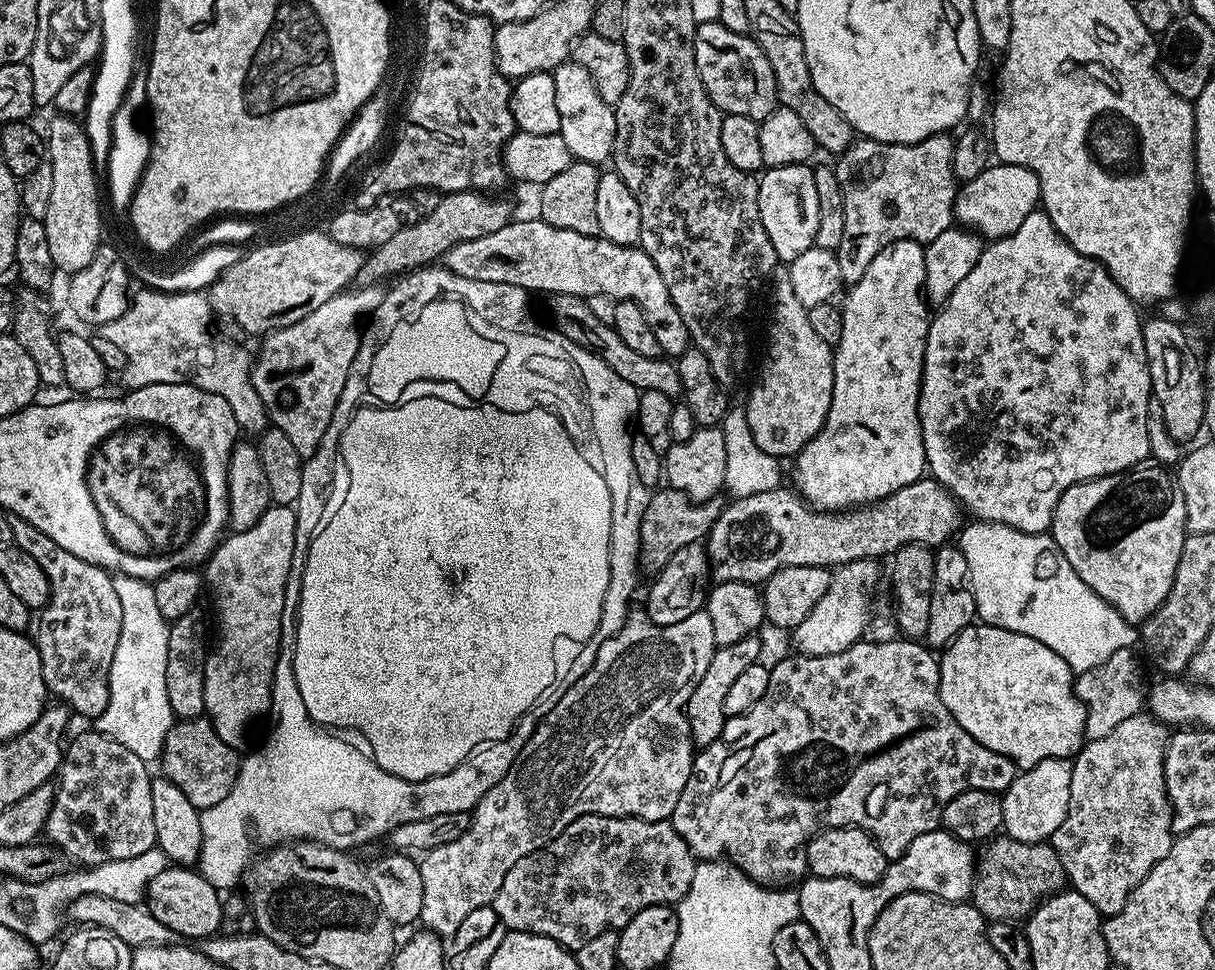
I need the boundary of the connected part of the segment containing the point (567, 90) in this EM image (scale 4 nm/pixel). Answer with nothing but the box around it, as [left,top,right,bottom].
[552,62,616,166]

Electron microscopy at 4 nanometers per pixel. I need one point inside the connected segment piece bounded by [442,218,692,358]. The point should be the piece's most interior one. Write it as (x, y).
(530, 253)

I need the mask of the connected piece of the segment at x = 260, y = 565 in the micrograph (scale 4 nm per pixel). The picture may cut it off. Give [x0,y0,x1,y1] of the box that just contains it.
[202,504,296,750]

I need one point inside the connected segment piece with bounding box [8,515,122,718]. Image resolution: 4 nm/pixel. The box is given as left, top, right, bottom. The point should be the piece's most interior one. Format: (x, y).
(79, 626)

